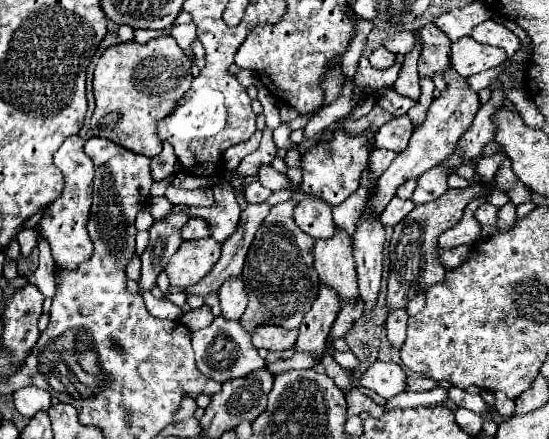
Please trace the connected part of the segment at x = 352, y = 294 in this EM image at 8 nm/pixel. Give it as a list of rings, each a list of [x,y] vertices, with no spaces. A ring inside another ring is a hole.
[[[338,227],[338,235],[334,239],[316,243],[314,267],[318,271],[320,283],[338,293],[340,305],[354,303],[358,299],[352,243],[340,227]]]

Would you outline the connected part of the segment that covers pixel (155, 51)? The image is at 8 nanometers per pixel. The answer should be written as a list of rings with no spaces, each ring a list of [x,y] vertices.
[[[172,35],[152,39],[144,45],[128,41],[108,47],[94,71],[94,135],[122,143],[122,147],[146,157],[158,155],[162,151],[162,141],[156,137],[156,123],[178,107],[178,101],[190,89],[190,83],[190,59]]]

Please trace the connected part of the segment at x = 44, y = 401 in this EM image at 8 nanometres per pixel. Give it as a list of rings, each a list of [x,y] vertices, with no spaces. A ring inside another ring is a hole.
[[[36,387],[20,389],[14,393],[14,405],[22,415],[34,417],[38,409],[50,407],[50,393],[46,393],[44,389],[36,389]]]

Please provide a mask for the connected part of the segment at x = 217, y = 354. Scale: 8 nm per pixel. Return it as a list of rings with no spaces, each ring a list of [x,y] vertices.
[[[216,317],[210,327],[204,327],[200,331],[192,333],[192,347],[194,347],[194,353],[196,353],[196,367],[206,377],[210,377],[218,383],[232,381],[232,379],[238,379],[238,377],[246,377],[248,373],[266,367],[264,359],[258,355],[258,349],[252,345],[250,335],[246,335],[246,331],[242,331],[238,321],[230,323],[230,321]]]

